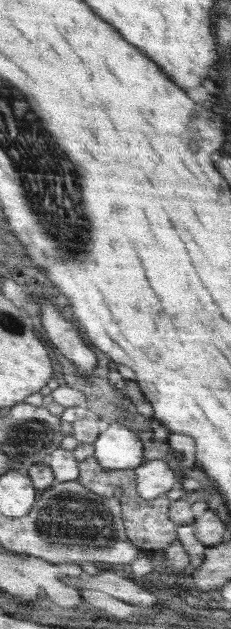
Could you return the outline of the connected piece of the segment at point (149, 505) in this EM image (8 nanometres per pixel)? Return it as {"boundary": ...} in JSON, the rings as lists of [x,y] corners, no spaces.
{"boundary":[[[93,456],[79,463],[77,481],[88,490],[104,497],[116,497],[122,506],[123,525],[126,527],[127,537],[136,546],[150,552],[162,552],[166,546],[177,539],[178,523],[169,518],[171,502],[165,495],[152,500],[140,497],[136,492],[137,474],[135,470],[112,470],[101,467],[97,458]]]}

